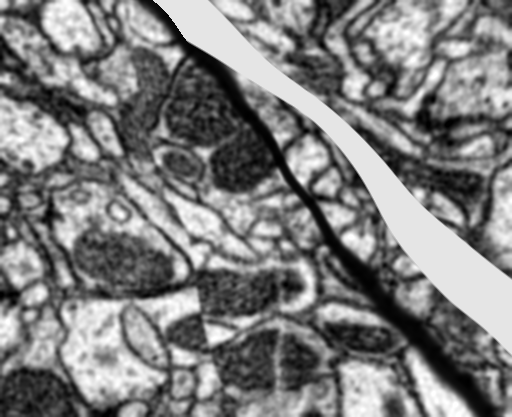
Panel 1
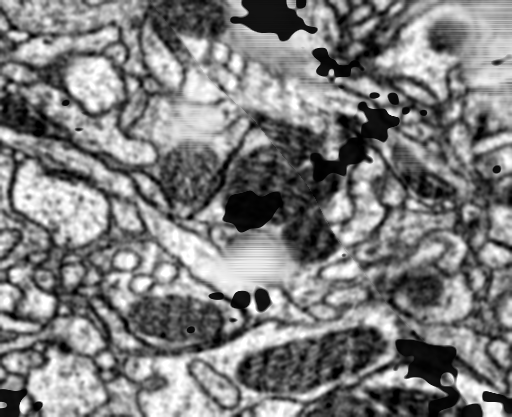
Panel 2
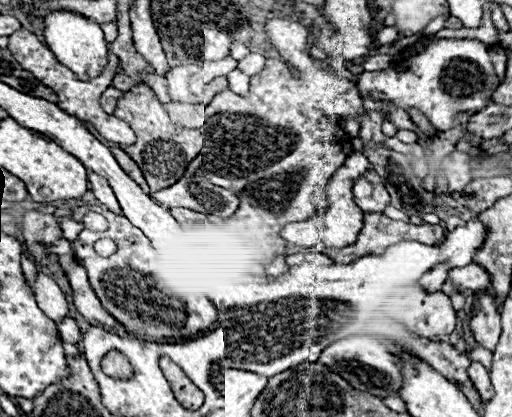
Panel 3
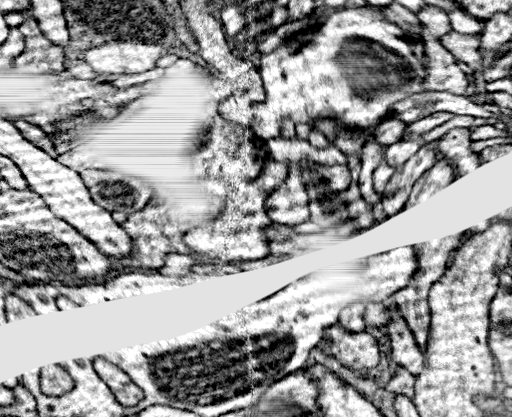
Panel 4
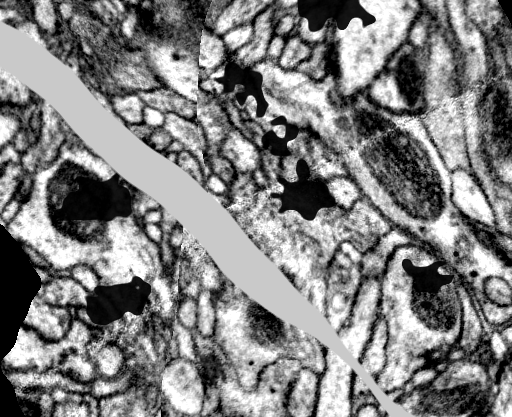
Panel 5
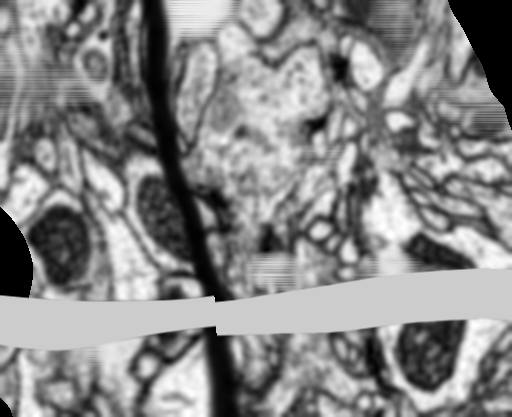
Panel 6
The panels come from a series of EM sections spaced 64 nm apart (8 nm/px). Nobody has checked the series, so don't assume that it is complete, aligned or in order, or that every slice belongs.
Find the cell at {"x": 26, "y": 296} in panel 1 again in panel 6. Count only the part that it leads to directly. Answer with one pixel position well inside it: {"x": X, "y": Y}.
{"x": 87, "y": 13}

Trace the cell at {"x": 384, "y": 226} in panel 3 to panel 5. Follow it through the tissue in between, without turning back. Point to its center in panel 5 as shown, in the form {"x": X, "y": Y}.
{"x": 293, "y": 228}

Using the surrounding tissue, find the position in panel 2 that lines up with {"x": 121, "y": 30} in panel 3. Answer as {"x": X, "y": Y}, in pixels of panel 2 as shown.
{"x": 131, "y": 49}

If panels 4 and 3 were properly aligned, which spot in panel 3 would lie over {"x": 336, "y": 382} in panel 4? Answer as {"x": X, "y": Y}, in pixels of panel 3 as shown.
{"x": 406, "y": 345}

